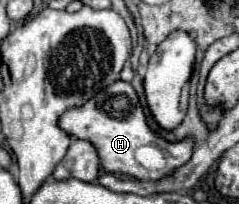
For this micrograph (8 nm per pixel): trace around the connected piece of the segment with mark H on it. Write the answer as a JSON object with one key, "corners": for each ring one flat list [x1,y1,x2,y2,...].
{"corners":[[116,81,114,85,100,91,86,105,68,109,60,117,60,127,76,139,88,139,90,143,94,143,104,171,128,175,142,181,160,181,162,177,172,175,178,167,190,161,194,151,192,137,170,143,156,131,152,131,134,87,126,81]]}

